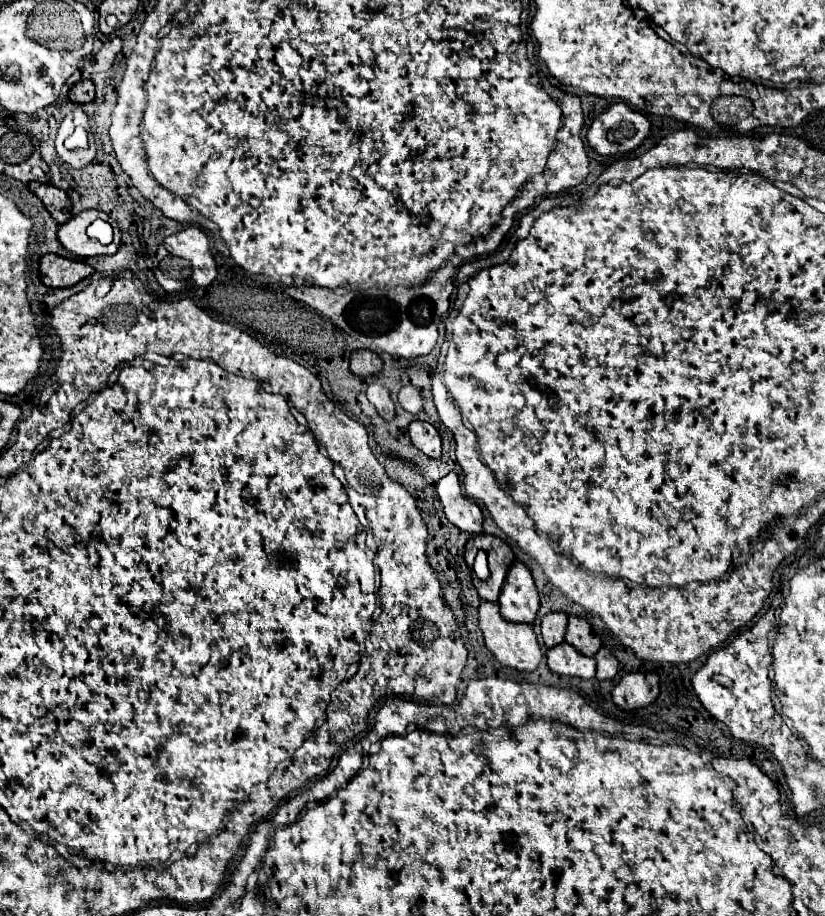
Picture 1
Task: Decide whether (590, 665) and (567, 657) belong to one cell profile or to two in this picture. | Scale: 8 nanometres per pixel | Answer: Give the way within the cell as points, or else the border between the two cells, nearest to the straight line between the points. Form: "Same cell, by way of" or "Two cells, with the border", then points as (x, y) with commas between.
Same cell, by way of (576, 664)

